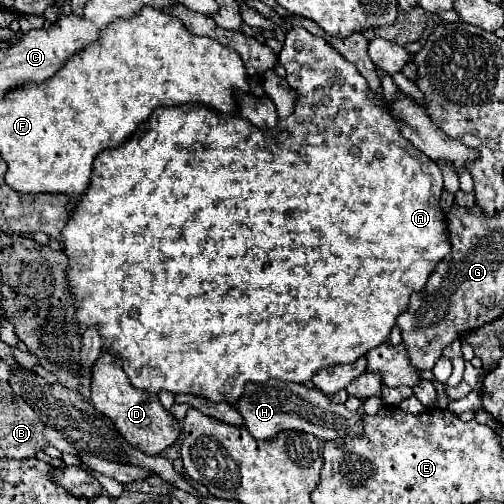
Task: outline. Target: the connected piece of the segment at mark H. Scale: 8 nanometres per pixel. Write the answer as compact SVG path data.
M282 380L268 382L248 382L244 394L232 404L244 418L244 428L256 438L274 438L282 430L302 430L310 432L322 440L334 440L338 436L358 436L362 434L360 412L346 410L344 404L334 404L328 396L318 390L310 390L304 384L292 384Z

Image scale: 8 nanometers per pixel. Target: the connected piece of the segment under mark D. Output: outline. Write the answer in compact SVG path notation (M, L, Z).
M102 352L92 366L92 396L90 402L110 420L114 420L116 428L122 436L136 448L144 450L146 454L160 454L164 448L176 442L180 434L178 420L160 404L158 396L150 396L146 390L134 388L128 382L128 376L122 370L122 360L110 352Z

